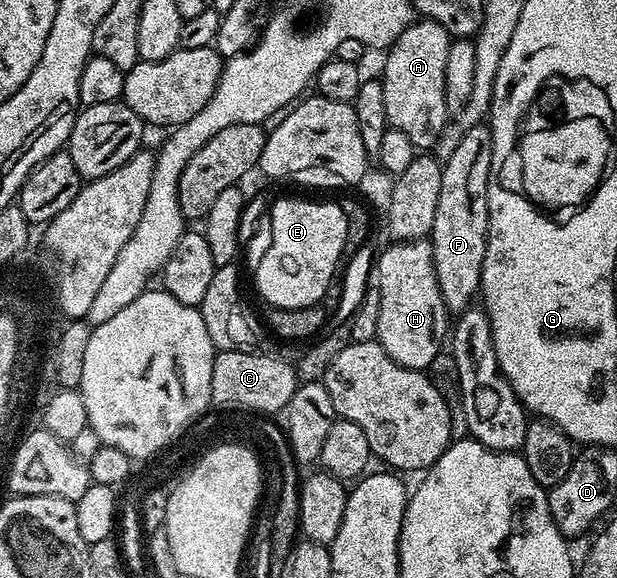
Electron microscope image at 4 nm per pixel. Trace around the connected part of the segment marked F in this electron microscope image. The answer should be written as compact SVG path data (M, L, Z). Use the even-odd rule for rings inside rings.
M488 124L471 126L461 133L458 148L443 159L442 192L438 196L438 208L434 208L434 224L430 241L434 256L434 272L438 276L438 288L446 308L456 316L469 309L477 301L482 276L482 260L486 256L488 239L488 185L490 184L490 160L492 159L492 127Z

